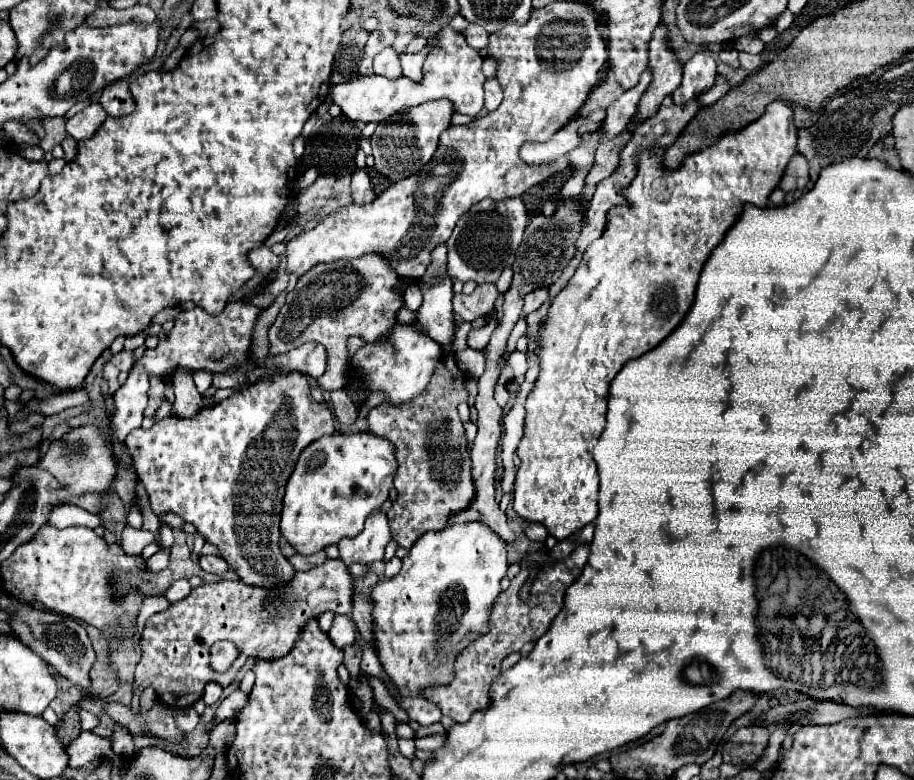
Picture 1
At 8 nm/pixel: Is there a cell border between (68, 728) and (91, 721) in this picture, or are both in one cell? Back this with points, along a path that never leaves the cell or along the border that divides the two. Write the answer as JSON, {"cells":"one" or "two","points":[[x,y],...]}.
{"cells":"two","points":[[76,707],[77,717],[79,717],[82,730]]}

